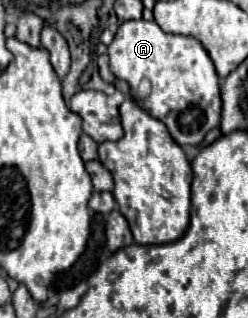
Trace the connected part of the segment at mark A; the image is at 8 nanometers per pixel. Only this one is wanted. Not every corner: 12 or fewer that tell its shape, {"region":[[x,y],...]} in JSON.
{"region":[[125,21],[109,69],[153,91],[143,109],[177,145],[221,121],[203,45],[155,21]]}

